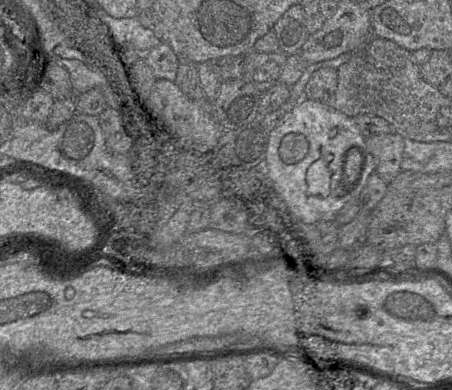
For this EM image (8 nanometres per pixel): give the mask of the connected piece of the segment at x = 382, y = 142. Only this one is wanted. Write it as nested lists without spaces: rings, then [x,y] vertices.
[[[397,133],[376,135],[366,138],[366,146],[376,159],[375,173],[390,183],[402,171],[404,137]]]

